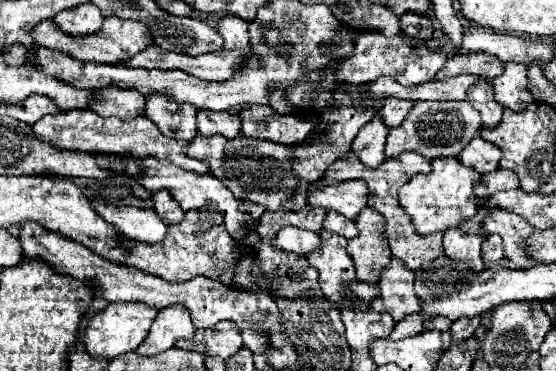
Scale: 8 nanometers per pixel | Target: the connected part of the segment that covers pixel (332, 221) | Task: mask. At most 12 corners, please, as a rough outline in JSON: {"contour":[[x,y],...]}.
{"contour":[[326,211],[324,229],[346,239],[358,235],[354,221]]}

